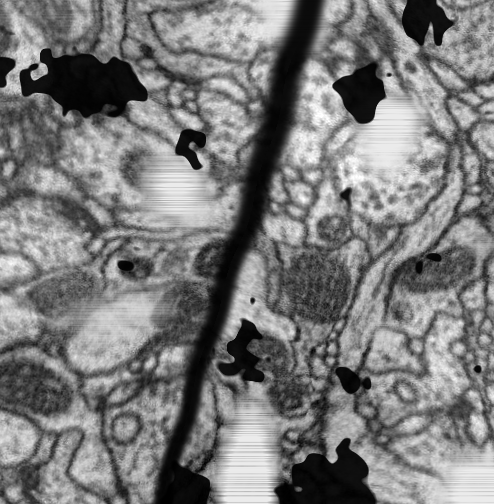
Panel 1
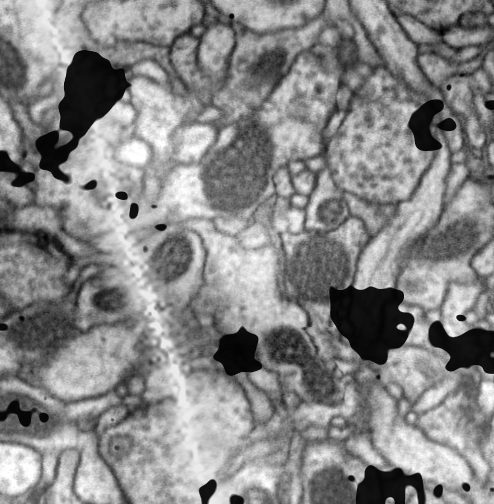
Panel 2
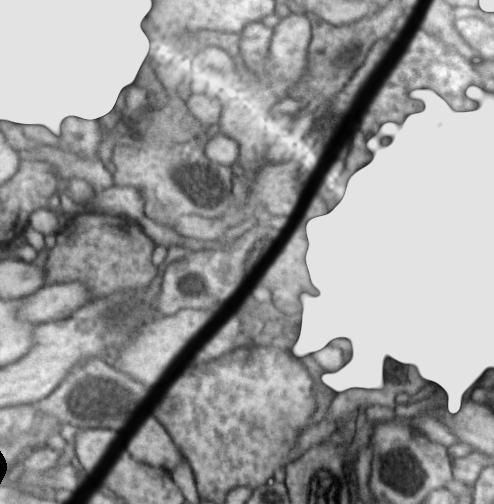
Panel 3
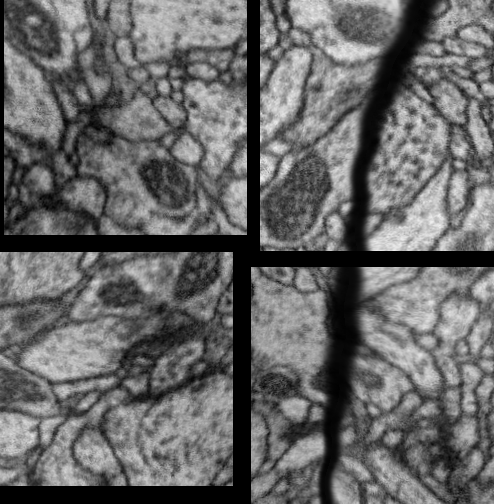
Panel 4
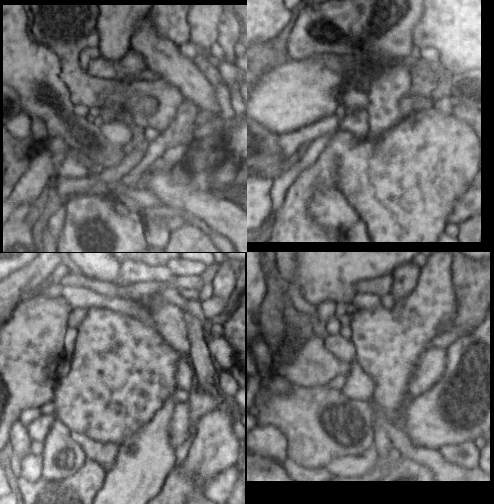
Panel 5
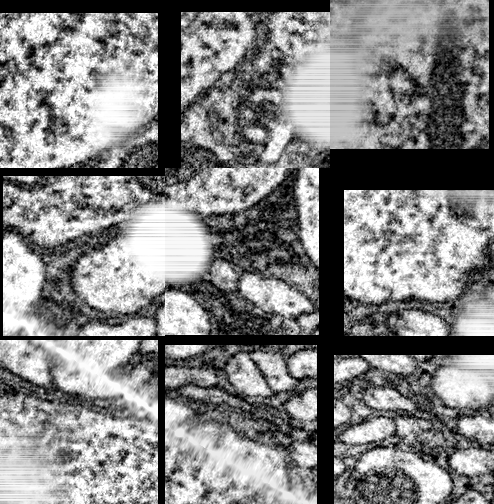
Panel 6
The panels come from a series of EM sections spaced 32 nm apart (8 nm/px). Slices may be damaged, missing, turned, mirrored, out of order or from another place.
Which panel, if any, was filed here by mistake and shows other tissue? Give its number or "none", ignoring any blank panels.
6

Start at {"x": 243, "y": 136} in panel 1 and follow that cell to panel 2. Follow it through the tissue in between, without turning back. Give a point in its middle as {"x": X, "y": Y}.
{"x": 161, "y": 112}

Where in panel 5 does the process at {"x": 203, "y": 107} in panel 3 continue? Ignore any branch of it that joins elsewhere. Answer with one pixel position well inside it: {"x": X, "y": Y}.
{"x": 344, "y": 349}

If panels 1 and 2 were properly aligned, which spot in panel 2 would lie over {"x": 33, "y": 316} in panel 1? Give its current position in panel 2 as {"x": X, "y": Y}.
{"x": 11, "y": 352}

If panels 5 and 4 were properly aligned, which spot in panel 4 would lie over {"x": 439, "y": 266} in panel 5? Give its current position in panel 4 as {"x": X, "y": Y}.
{"x": 297, "y": 62}

